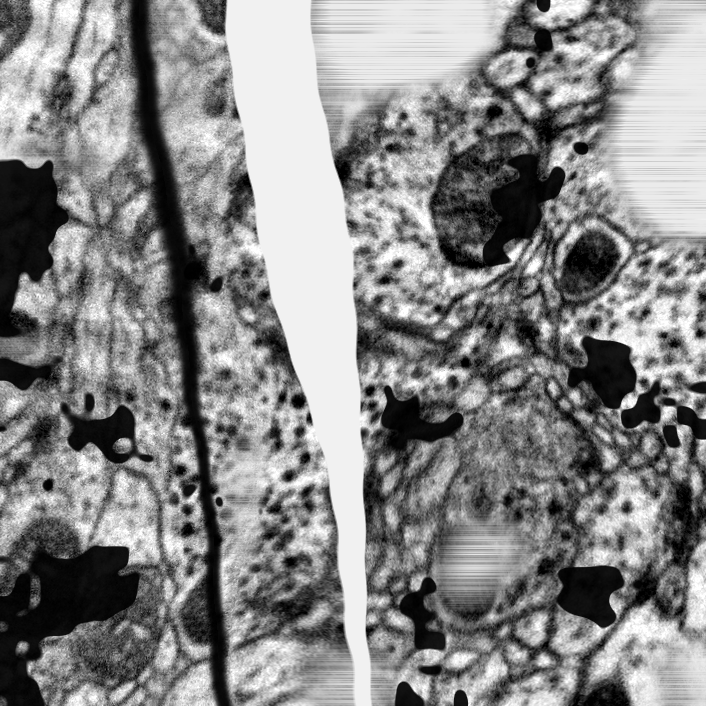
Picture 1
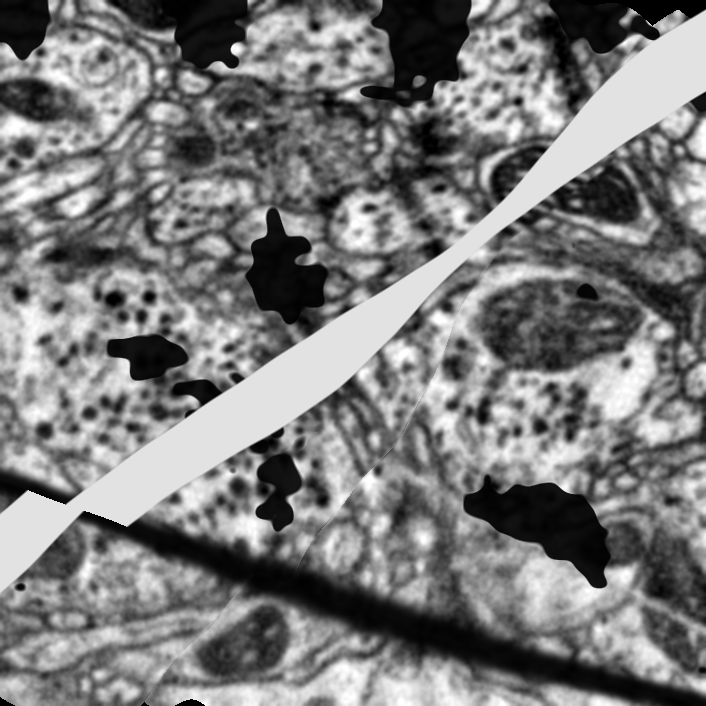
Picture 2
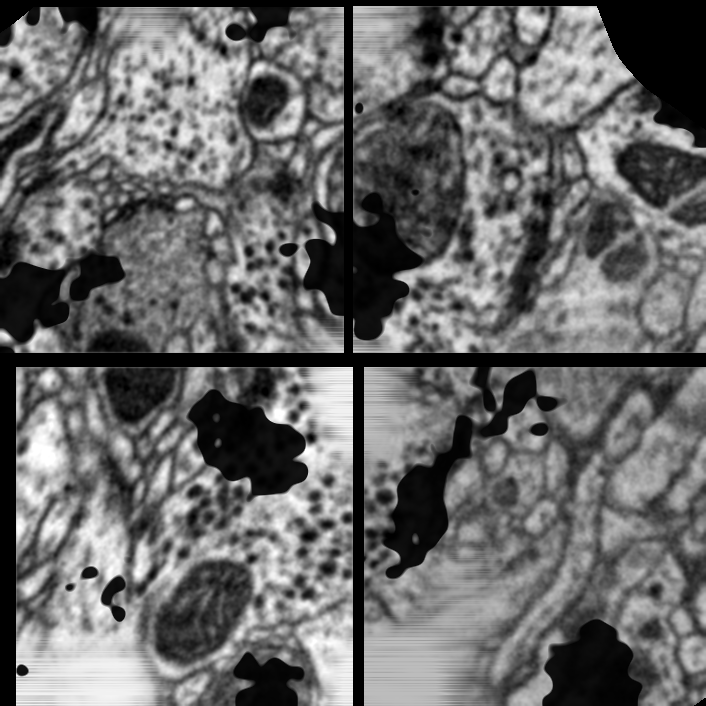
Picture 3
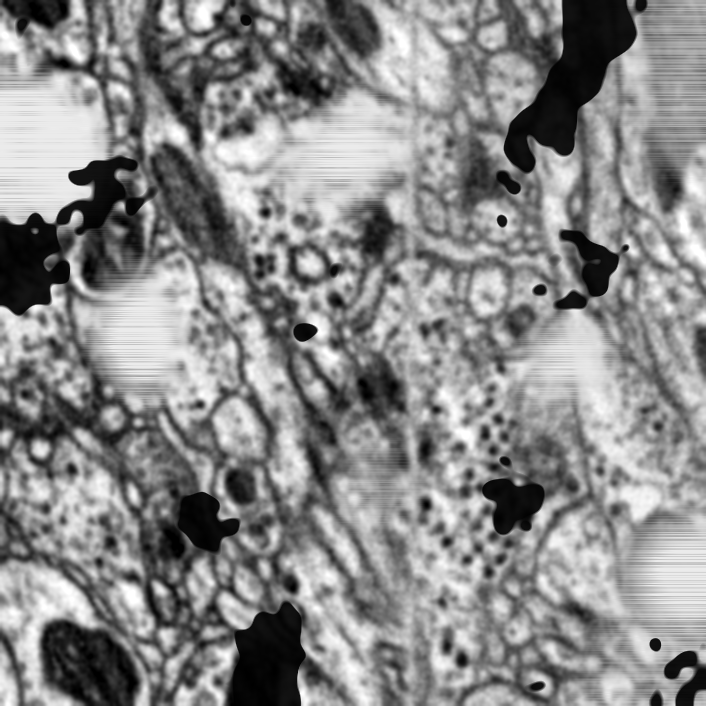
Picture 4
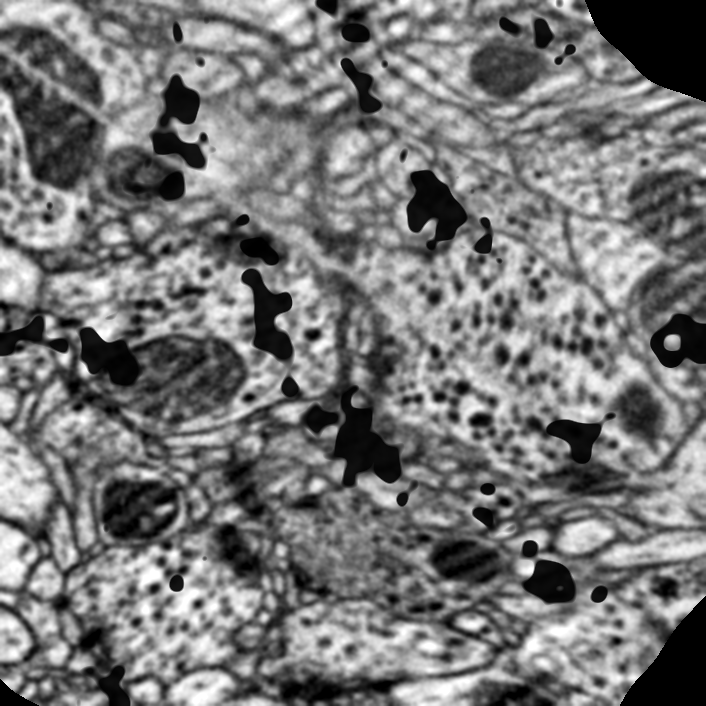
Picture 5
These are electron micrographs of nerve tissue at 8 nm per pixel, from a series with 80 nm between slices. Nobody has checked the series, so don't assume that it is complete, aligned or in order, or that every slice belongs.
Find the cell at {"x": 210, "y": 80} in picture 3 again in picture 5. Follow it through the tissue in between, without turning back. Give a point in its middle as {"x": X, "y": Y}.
{"x": 174, "y": 607}

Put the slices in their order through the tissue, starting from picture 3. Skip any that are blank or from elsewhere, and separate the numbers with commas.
3, 1, 5, 2, 4

